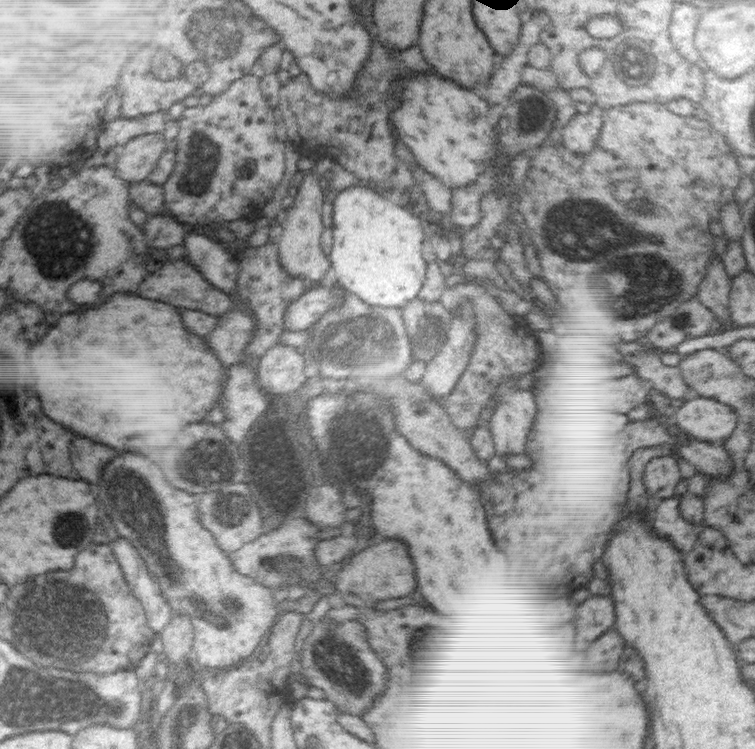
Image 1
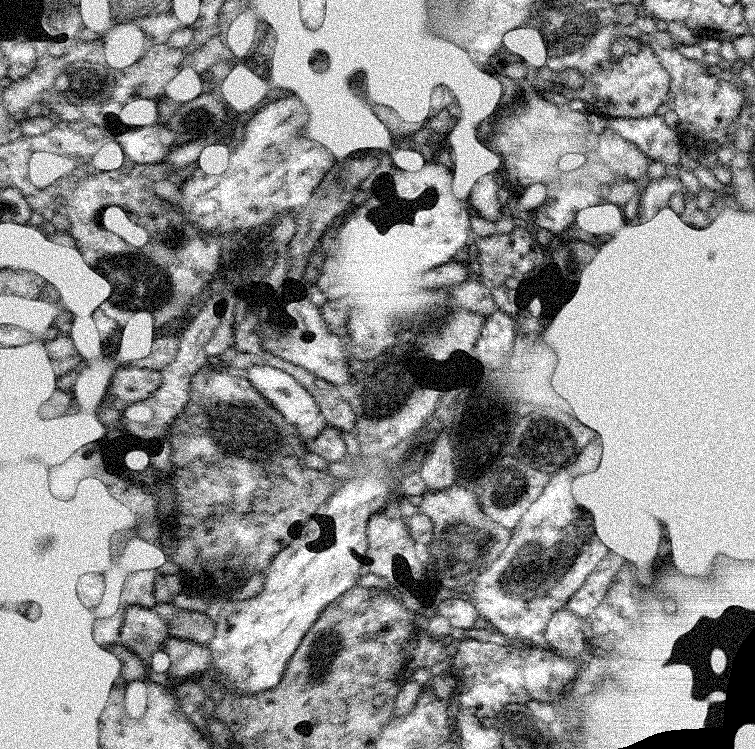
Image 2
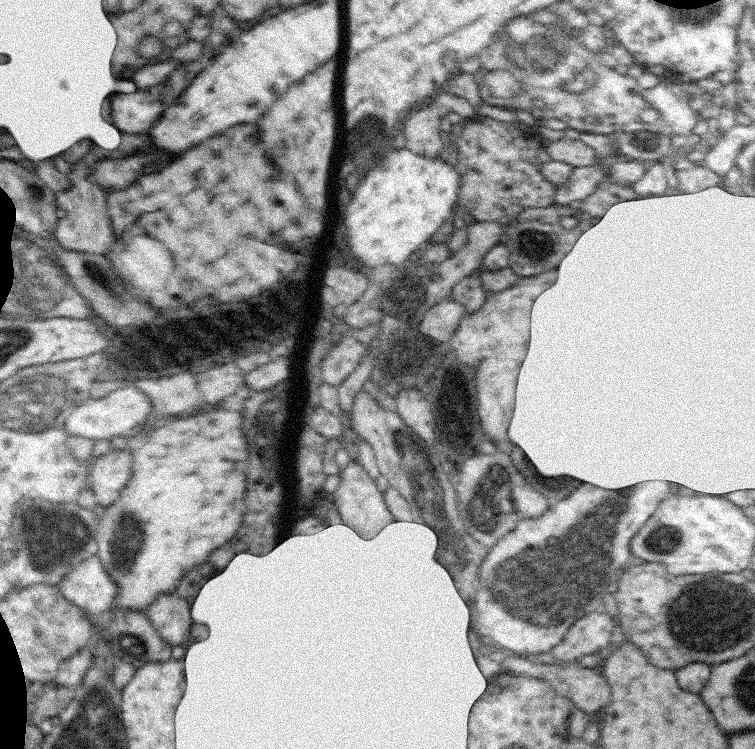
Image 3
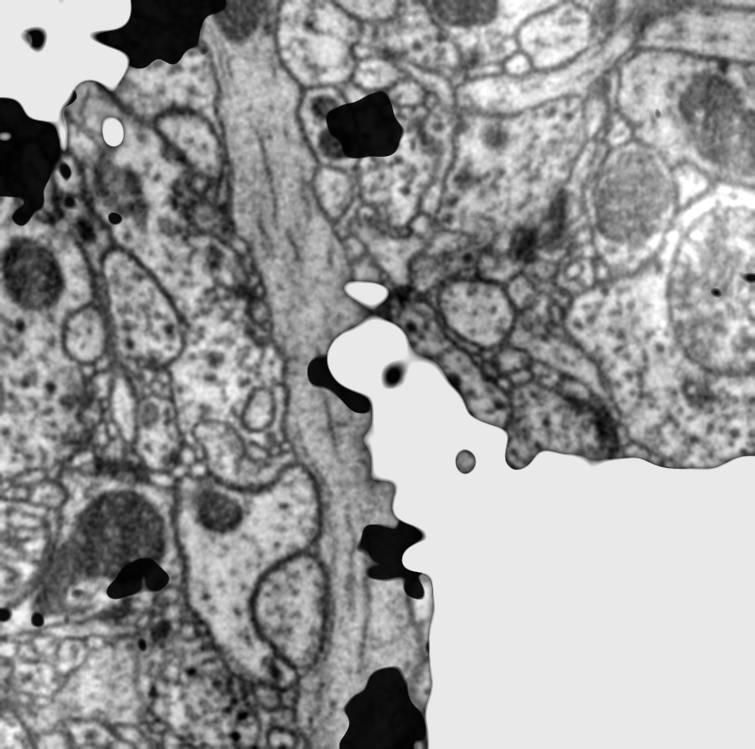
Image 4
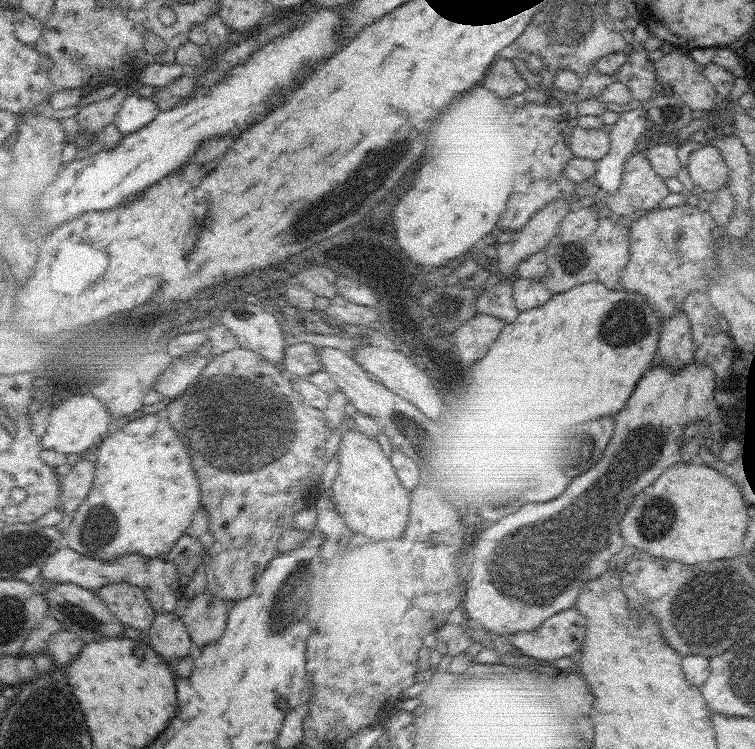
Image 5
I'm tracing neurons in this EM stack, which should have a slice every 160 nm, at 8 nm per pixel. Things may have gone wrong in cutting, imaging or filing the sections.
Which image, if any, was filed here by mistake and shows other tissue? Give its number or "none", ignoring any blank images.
4

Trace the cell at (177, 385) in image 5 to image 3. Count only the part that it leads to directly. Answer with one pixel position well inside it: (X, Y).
(261, 380)

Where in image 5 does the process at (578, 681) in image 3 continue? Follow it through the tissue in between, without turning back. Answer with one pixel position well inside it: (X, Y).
(574, 696)

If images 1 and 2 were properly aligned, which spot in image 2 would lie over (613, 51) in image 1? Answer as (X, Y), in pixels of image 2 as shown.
(103, 75)

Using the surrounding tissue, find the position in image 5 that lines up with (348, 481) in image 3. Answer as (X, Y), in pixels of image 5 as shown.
(353, 462)

